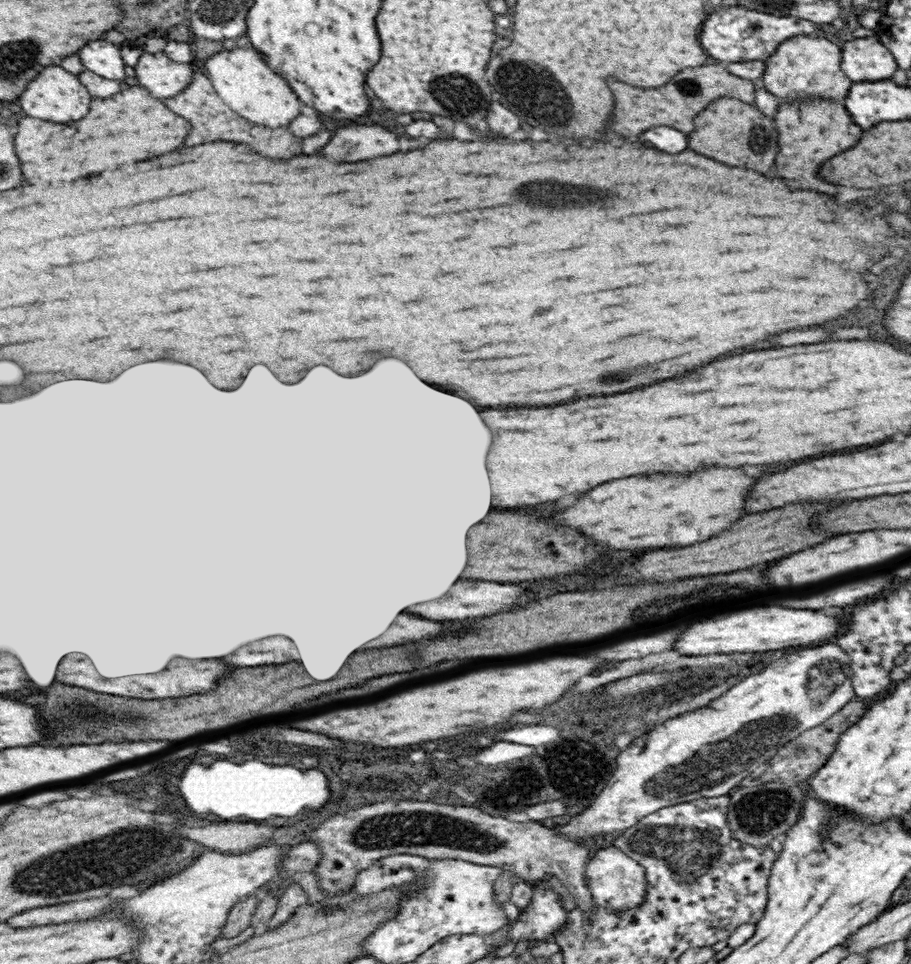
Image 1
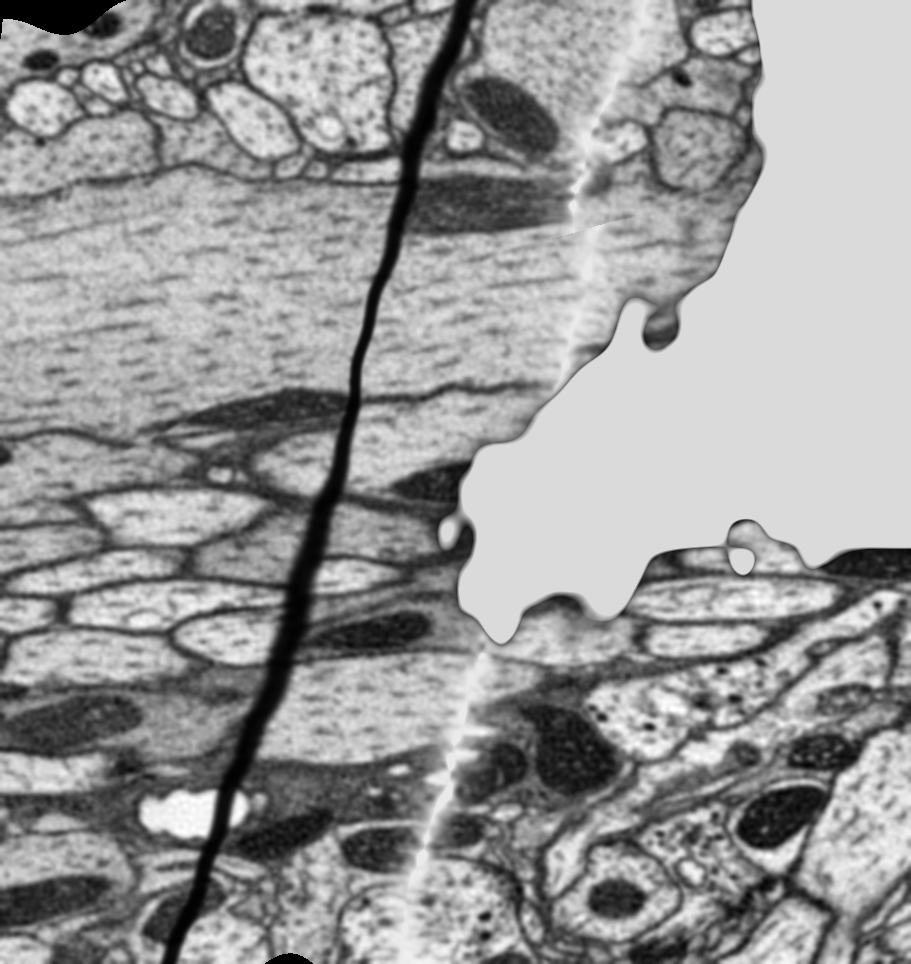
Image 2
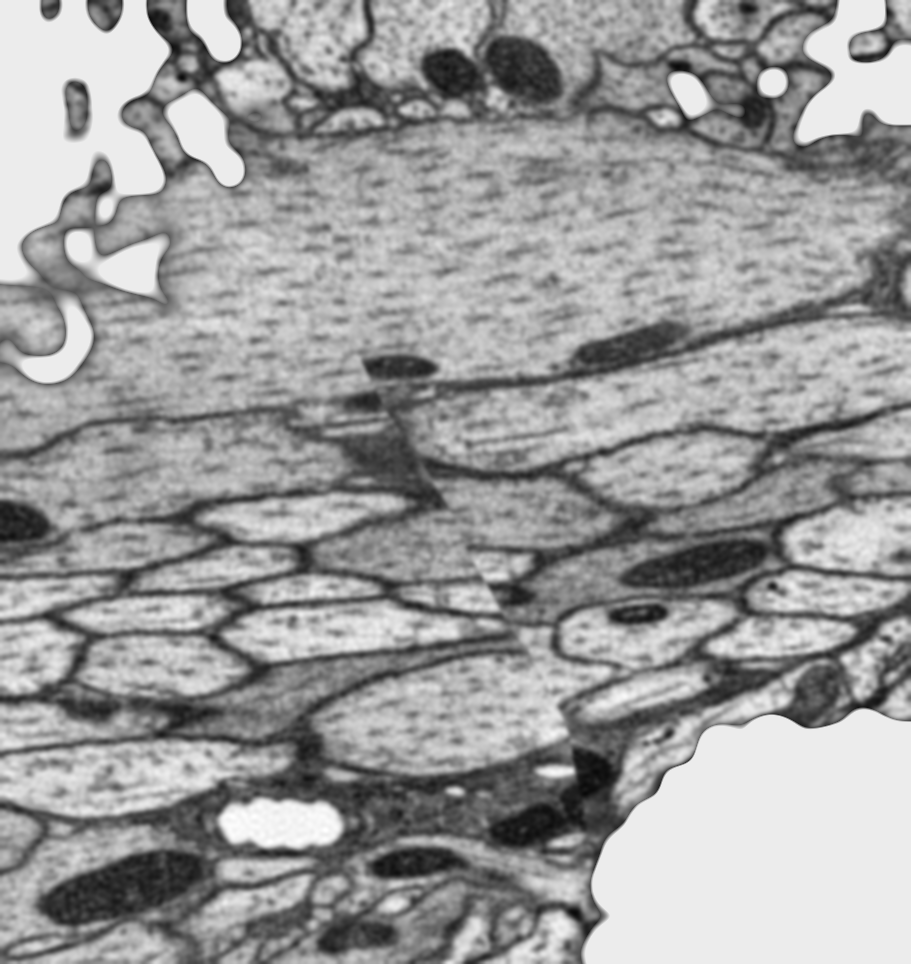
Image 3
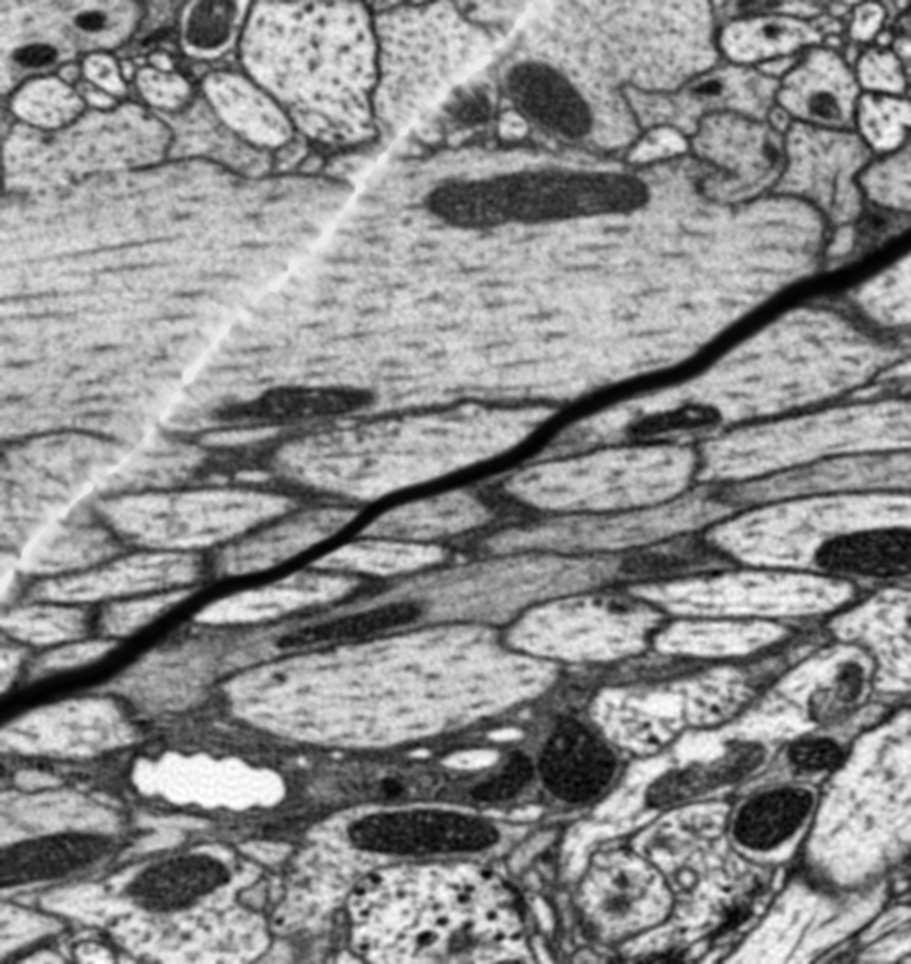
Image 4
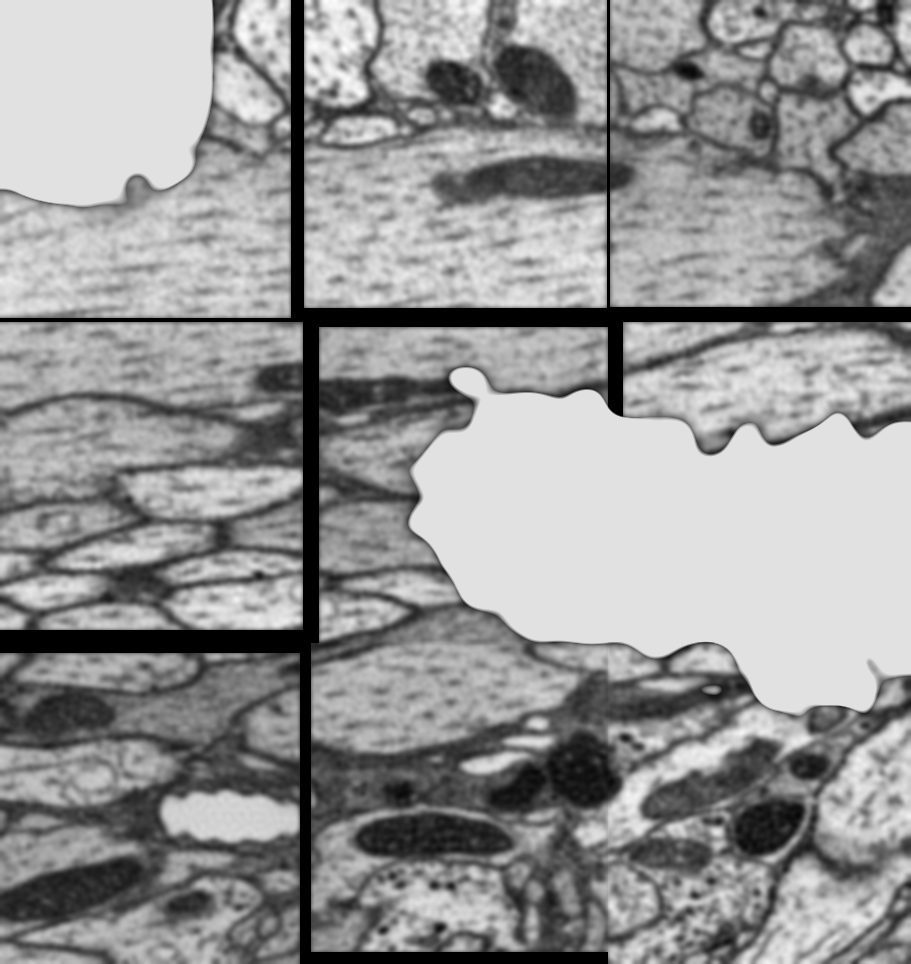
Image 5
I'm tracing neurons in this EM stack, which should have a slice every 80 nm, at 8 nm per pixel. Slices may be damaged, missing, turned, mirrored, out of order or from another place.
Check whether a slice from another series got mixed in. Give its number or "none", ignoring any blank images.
none

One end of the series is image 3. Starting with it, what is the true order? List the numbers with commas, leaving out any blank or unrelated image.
3, 1, 5, 4, 2

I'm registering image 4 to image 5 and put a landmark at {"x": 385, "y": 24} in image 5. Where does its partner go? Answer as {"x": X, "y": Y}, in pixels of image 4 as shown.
{"x": 383, "y": 53}

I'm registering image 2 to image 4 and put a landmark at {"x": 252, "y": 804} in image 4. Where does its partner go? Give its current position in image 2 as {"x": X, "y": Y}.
{"x": 242, "y": 823}

